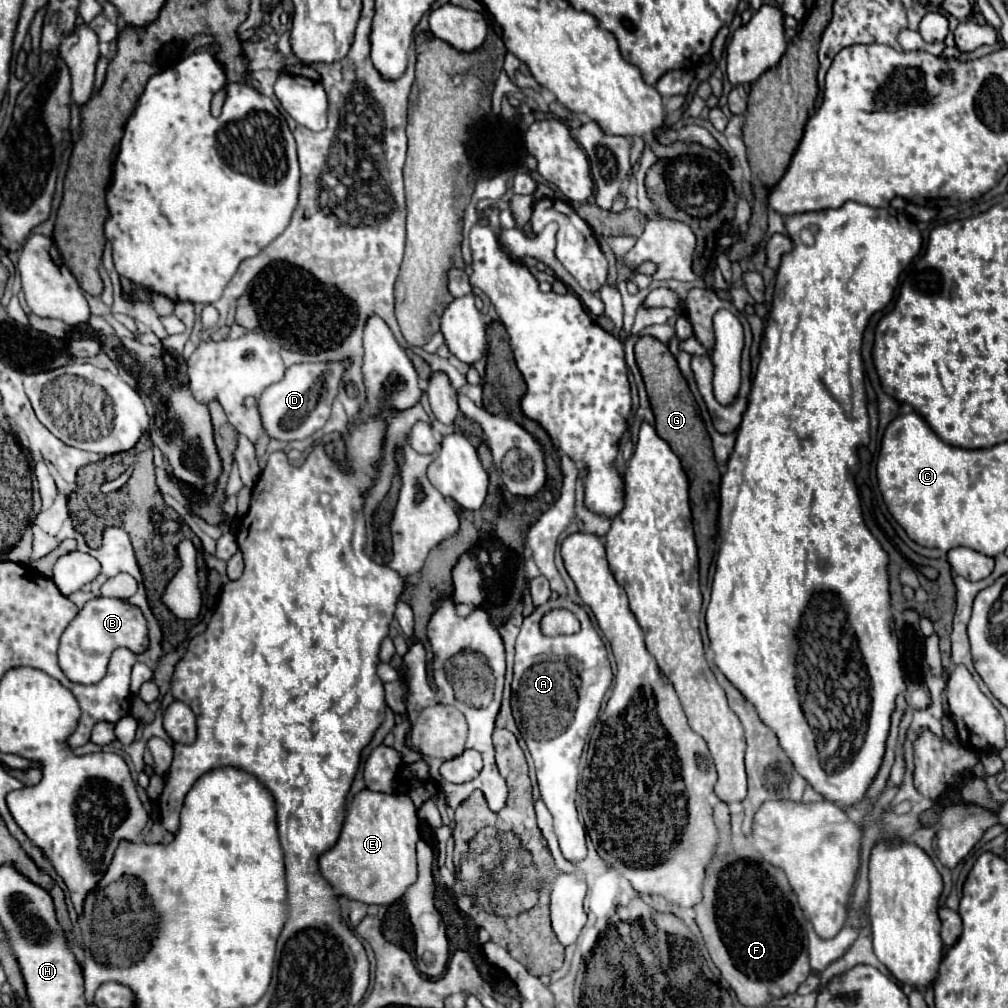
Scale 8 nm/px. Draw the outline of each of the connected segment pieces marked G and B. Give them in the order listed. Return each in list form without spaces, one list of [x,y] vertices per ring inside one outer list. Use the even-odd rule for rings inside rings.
[[[642,336],[638,340],[634,352],[636,352],[636,362],[638,362],[640,372],[644,376],[646,392],[650,396],[652,410],[656,416],[656,432],[678,454],[678,458],[682,460],[682,466],[686,468],[686,472],[690,476],[688,480],[690,480],[690,504],[692,504],[692,514],[694,514],[694,532],[696,532],[696,542],[698,542],[698,556],[702,562],[702,582],[706,582],[708,568],[712,564],[714,550],[716,550],[716,544],[714,544],[716,528],[712,528],[712,526],[716,524],[718,512],[716,512],[714,502],[716,502],[718,488],[720,488],[720,472],[716,468],[712,440],[710,440],[706,426],[700,418],[698,404],[688,388],[688,382],[682,376],[678,362],[672,356],[672,352],[668,350],[668,346],[654,336]]]
[[[92,598],[68,624],[58,648],[58,664],[68,680],[76,684],[96,684],[106,676],[106,666],[116,648],[128,648],[134,654],[148,650],[148,620],[140,608],[118,598]]]

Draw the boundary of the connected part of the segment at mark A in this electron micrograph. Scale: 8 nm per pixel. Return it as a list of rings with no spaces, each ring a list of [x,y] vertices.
[[[560,598],[560,606],[574,612],[574,616],[580,620],[580,632],[570,636],[544,636],[540,632],[540,618],[548,612],[548,608],[552,608],[552,602],[534,608],[534,612],[524,618],[516,640],[512,712],[534,758],[540,794],[554,816],[554,832],[558,836],[560,850],[566,860],[578,862],[586,856],[586,830],[580,824],[574,806],[578,762],[590,726],[598,716],[602,698],[610,688],[612,670],[606,656],[606,646],[592,626],[588,612],[572,600]]]

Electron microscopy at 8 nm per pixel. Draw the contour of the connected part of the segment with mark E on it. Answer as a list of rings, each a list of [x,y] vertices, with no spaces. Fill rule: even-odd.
[[[364,788],[348,806],[336,846],[320,856],[320,872],[346,898],[364,904],[392,904],[416,880],[418,840],[416,806],[408,794],[382,794]]]

